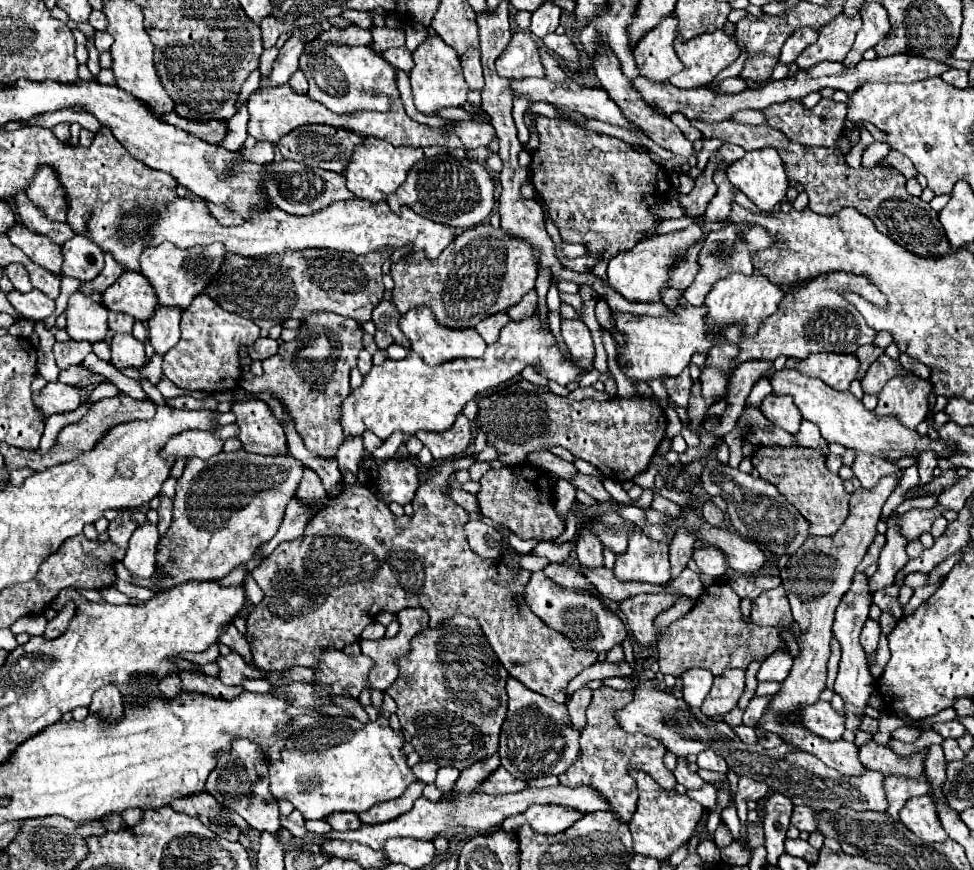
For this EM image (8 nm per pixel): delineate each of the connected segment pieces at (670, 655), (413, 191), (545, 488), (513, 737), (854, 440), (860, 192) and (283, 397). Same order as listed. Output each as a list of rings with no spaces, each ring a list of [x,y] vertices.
[[[715,583],[707,587],[695,601],[695,607],[681,619],[673,621],[661,637],[657,645],[661,673],[679,677],[687,669],[703,667],[709,669],[713,675],[721,675],[725,669],[745,669],[751,661],[761,661],[777,651],[781,643],[785,643],[779,635],[781,629],[745,623],[741,619],[740,603],[741,598],[727,583]]]
[[[435,155],[423,157],[413,165],[405,183],[393,195],[389,195],[387,205],[391,211],[399,211],[401,205],[407,205],[435,223],[445,223],[453,229],[471,229],[489,217],[495,205],[493,193],[493,181],[479,161],[469,157],[455,159],[451,155]]]
[[[521,465],[519,471],[517,467],[491,469],[481,477],[481,493],[477,495],[477,501],[483,517],[509,527],[521,539],[553,541],[565,529],[563,521],[555,513],[555,497],[551,491],[549,473],[533,465]]]
[[[509,677],[507,679],[509,709],[501,729],[499,757],[501,765],[519,779],[535,779],[545,775],[561,775],[579,755],[579,735],[569,723],[569,713],[563,703],[553,703],[543,695],[529,691],[523,683]]]
[[[783,369],[771,377],[771,385],[773,393],[791,395],[803,419],[815,423],[821,429],[823,439],[829,443],[839,443],[847,449],[873,455],[877,455],[879,451],[901,451],[907,457],[919,457],[923,451],[931,449],[933,453],[937,453],[937,459],[949,459],[949,453],[953,453],[949,451],[949,443],[945,443],[943,439],[929,439],[927,435],[921,437],[917,431],[903,427],[901,421],[897,421],[895,417],[877,417],[875,411],[865,409],[851,391],[831,389],[821,379],[813,379],[799,371]]]
[[[697,119],[691,123],[703,133],[705,139],[719,137],[727,143],[743,147],[745,151],[753,151],[755,147],[775,147],[783,159],[787,179],[803,185],[813,211],[833,215],[843,207],[855,207],[875,223],[877,231],[889,235],[901,247],[913,251],[915,255],[937,255],[937,233],[945,233],[937,211],[933,211],[929,203],[921,201],[919,197],[911,197],[905,191],[905,177],[901,177],[901,173],[893,173],[881,165],[871,171],[863,167],[851,169],[846,163],[846,156],[839,155],[837,147],[803,147],[799,143],[791,143],[781,131],[771,129],[769,125],[739,125],[733,121],[705,123]]]
[[[327,311],[313,313],[301,321],[293,341],[281,343],[279,351],[263,361],[265,373],[261,377],[245,373],[241,387],[251,393],[271,391],[293,417],[305,447],[321,457],[333,457],[345,439],[341,431],[341,403],[351,393],[349,373],[357,367],[357,357],[363,349],[361,337],[363,327],[357,321]]]

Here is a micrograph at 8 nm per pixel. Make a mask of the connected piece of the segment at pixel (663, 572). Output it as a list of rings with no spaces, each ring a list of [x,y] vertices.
[[[641,529],[629,535],[629,547],[617,555],[613,573],[619,581],[643,581],[663,585],[669,581],[669,545],[653,541]]]

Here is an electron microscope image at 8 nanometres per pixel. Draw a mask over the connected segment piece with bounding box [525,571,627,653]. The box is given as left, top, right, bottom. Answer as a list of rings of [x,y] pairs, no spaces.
[[[543,571],[531,573],[531,579],[525,585],[525,601],[539,619],[543,619],[551,629],[563,633],[575,647],[601,653],[609,651],[613,645],[623,643],[623,639],[627,637],[627,629],[619,615],[605,609],[597,597],[589,595],[587,591],[563,589],[555,585],[549,577],[545,577]]]

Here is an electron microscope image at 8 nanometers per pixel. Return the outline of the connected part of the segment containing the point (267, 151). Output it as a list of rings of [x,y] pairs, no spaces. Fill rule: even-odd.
[[[257,141],[253,149],[241,149],[241,159],[253,161],[253,163],[271,163],[273,161],[273,145],[269,141]]]

